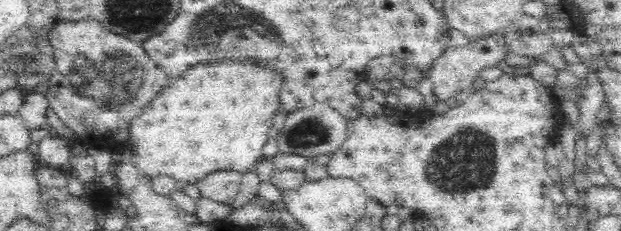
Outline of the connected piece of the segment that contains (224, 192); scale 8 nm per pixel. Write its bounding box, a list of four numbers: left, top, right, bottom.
[196,169,242,203]

